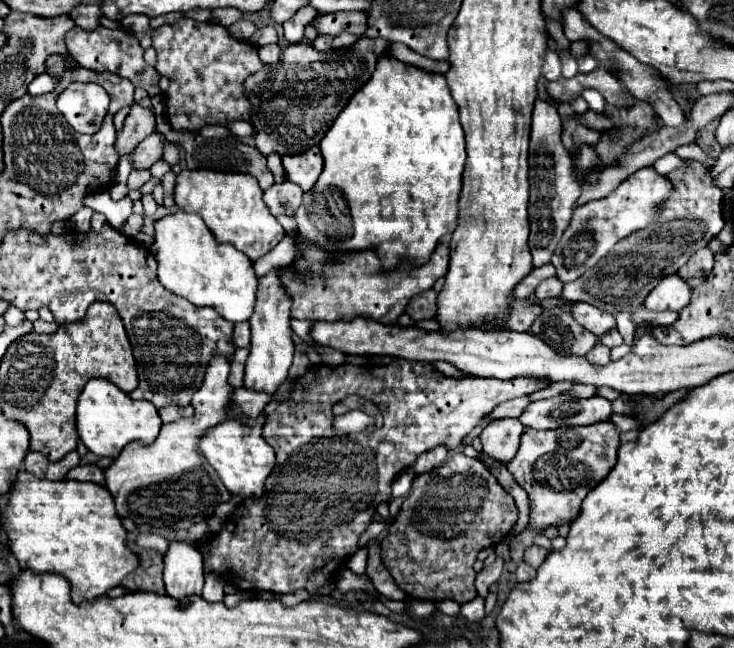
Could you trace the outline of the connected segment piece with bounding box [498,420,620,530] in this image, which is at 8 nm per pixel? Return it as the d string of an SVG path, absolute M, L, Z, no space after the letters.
M610 420L598 422L594 426L554 428L542 432L524 428L514 460L510 460L510 464L498 464L506 466L514 480L528 492L532 500L530 528L542 530L546 526L570 524L570 520L580 512L580 504L590 492L592 484L604 480L616 464L618 446L620 432Z

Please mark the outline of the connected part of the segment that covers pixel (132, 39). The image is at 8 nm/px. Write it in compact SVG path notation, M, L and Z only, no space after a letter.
M104 26L92 30L92 32L82 30L82 28L72 28L66 34L66 46L68 46L68 54L80 66L96 70L96 72L112 72L122 78L128 78L136 88L144 88L150 96L160 94L160 86L158 86L160 74L156 72L156 68L152 68L144 62L144 48L140 46L140 42L134 34L128 34L124 30L110 30Z

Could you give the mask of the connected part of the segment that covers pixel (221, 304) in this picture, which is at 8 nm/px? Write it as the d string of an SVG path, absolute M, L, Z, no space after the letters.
M190 212L168 214L154 224L154 258L158 260L158 280L170 292L190 300L196 306L212 306L230 322L242 322L252 316L258 280L252 262L230 244L218 244L200 216Z

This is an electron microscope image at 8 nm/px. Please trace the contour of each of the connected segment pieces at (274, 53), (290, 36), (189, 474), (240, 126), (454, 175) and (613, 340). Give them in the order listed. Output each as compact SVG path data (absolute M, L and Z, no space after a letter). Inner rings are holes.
M280 44L260 46L260 58L262 58L262 62L266 62L266 64L276 64L276 62L282 58L282 48L280 48Z
M300 8L290 20L286 20L282 26L284 26L284 38L294 44L294 42L300 42L304 38L304 28L308 26L310 20L314 20L318 16L318 12L314 12L314 8Z
M214 356L206 366L206 376L198 392L194 392L191 405L196 410L192 418L176 420L174 424L162 424L158 438L152 444L130 442L122 448L120 456L104 468L106 488L116 498L116 512L120 518L128 518L134 524L148 524L150 528L190 528L202 520L208 520L216 506L230 498L230 492L216 478L210 464L198 450L200 434L228 420L224 406L232 396L232 386L228 384L230 364L224 356Z
M232 121L227 125L228 129L239 138L248 138L254 136L254 126L249 121Z
M380 56L370 80L348 100L346 108L320 140L320 150L324 156L324 170L314 188L304 194L300 206L302 234L298 228L298 236L306 238L306 242L326 246L328 250L376 248L384 268L390 270L402 258L414 260L414 264L428 262L440 238L454 232L462 172L466 166L466 144L458 122L458 106L450 96L444 74L430 74L394 56ZM334 190L346 196L346 214L340 212L338 206L332 206Z
M616 328L602 335L599 338L600 342L609 348L620 346L624 343L622 336Z

